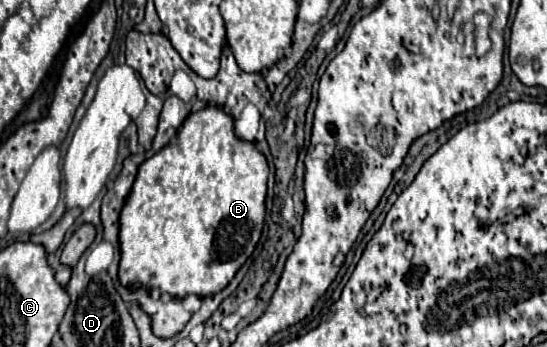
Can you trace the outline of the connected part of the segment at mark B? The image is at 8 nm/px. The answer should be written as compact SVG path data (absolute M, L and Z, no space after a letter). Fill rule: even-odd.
M205 107L191 113L175 143L145 159L133 181L119 215L119 283L125 287L159 289L171 297L209 297L227 287L237 269L251 257L259 243L265 219L269 167L263 153L233 133L233 117L221 107Z

